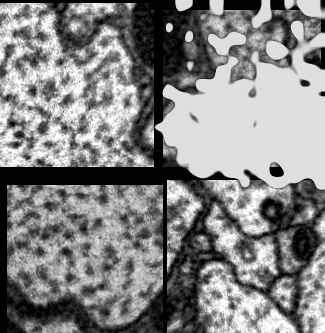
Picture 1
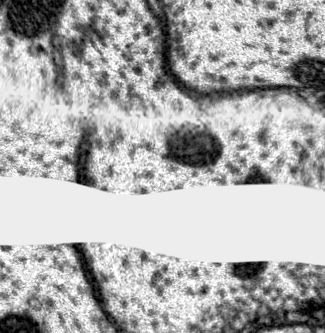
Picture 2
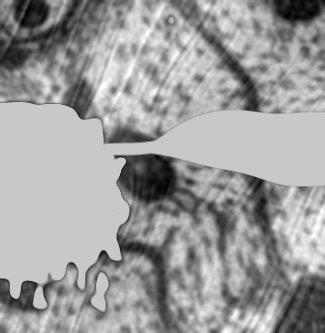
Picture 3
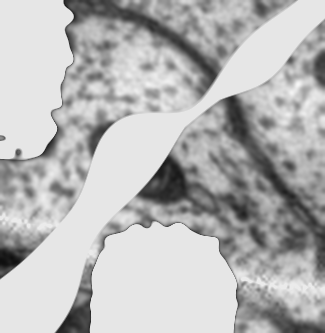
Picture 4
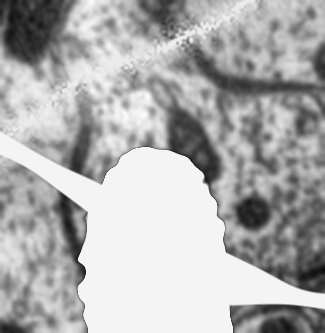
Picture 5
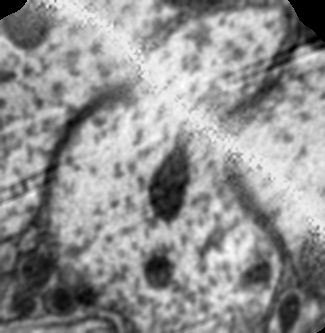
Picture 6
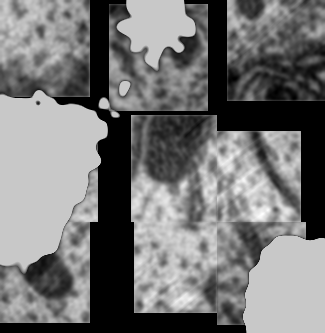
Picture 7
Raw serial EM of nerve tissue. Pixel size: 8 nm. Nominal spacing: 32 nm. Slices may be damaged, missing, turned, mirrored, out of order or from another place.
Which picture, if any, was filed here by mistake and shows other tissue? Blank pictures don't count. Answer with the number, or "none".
1

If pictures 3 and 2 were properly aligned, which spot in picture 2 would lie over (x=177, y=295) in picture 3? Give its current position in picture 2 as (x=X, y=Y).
(x=149, y=44)

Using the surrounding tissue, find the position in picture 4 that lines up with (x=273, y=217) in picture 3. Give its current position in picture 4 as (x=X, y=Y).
(x=285, y=178)

